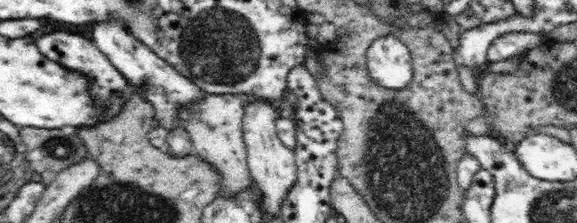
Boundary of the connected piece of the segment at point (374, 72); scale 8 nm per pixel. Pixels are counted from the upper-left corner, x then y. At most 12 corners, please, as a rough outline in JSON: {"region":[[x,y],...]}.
{"region":[[397,36],[367,49],[368,71],[385,88],[404,89],[414,58]]}

